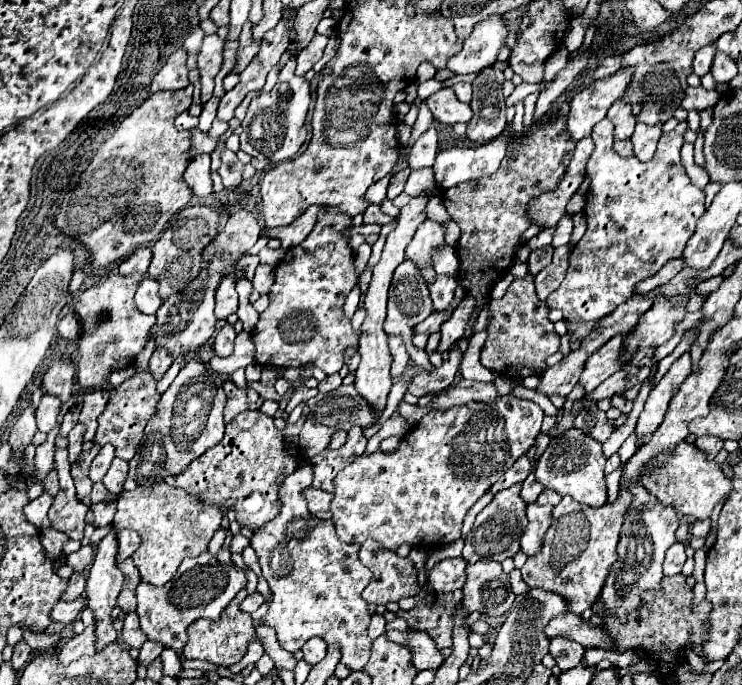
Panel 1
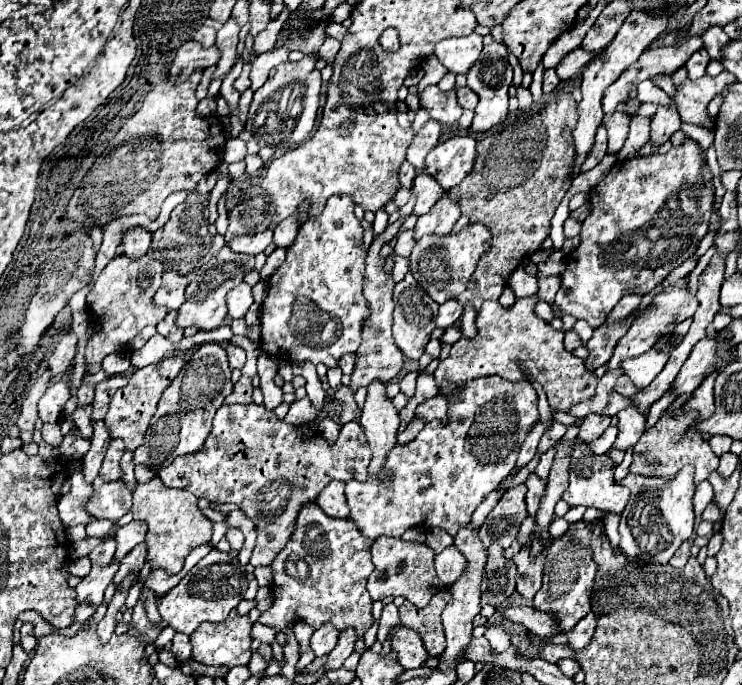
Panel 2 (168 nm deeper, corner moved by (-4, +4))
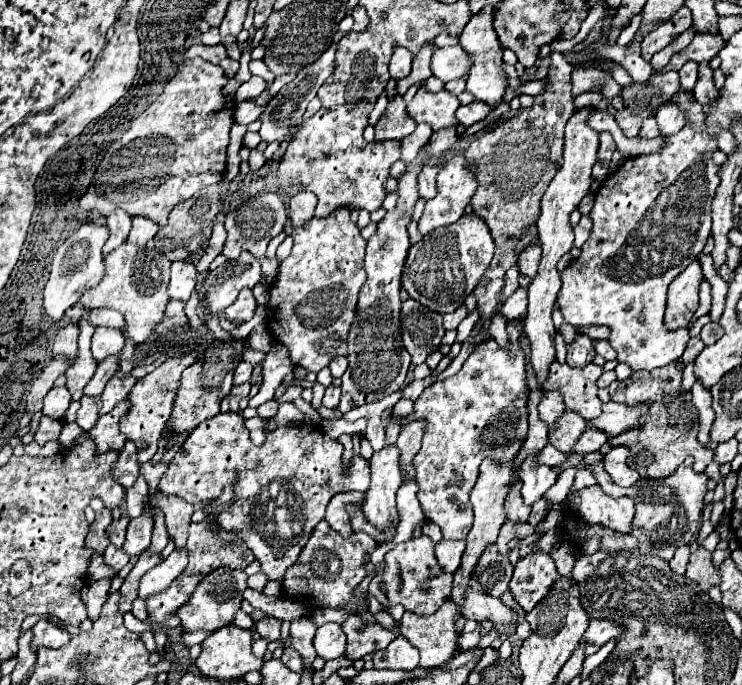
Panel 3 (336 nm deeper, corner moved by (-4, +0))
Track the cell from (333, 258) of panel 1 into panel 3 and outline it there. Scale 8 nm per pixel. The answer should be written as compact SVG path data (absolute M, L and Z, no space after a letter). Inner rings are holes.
M348 208L334 210L328 218L312 218L300 228L292 232L294 246L288 258L282 260L278 278L270 288L270 302L268 302L268 324L278 342L282 342L288 352L290 360L296 366L306 368L308 372L318 372L330 364L334 356L346 354L348 348L348 330L352 318L356 314L356 300L362 284L366 282L364 270L364 250L366 240L360 236L360 228L350 218Z

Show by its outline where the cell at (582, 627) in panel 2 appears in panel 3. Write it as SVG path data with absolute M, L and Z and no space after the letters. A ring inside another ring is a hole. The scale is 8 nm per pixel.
M592 618L588 630L584 632L584 638L590 644L602 646L602 644L606 644L612 638L618 638L622 632L624 632L624 626L616 624L614 620L596 620L596 618Z

